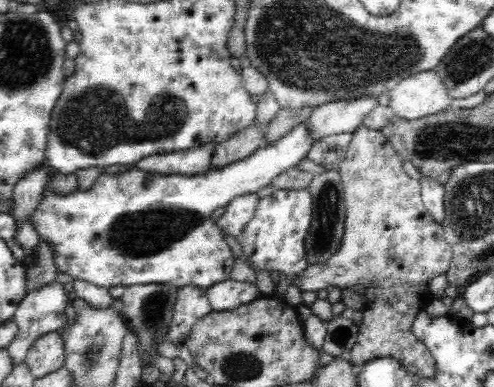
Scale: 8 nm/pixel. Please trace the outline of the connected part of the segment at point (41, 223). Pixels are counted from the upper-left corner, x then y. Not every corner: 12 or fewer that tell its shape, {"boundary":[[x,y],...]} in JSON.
{"boundary":[[299,123],[204,174],[46,182],[56,272],[203,289],[235,255],[212,221],[312,146]]}

